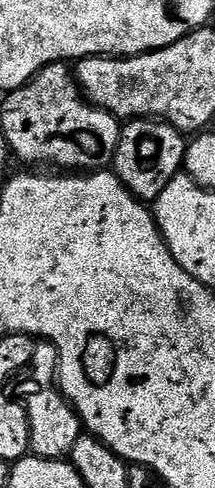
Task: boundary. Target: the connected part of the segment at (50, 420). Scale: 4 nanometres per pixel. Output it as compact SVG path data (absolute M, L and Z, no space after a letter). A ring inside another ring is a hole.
M46 341L36 342L29 375L35 378L35 383L39 388L31 396L26 396L25 402L29 413L31 455L37 458L66 460L70 456L77 437L85 431L83 422L79 420L74 407L67 402L67 398L56 386L58 370L59 354L54 345Z

